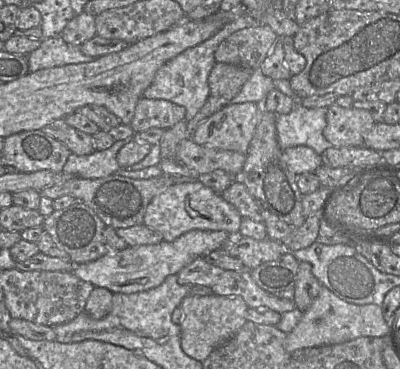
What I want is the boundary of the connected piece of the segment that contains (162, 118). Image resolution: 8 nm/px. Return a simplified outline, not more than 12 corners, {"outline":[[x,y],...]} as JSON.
{"outline":[[162,99],[138,101],[135,133],[168,129],[185,120],[183,106]]}

